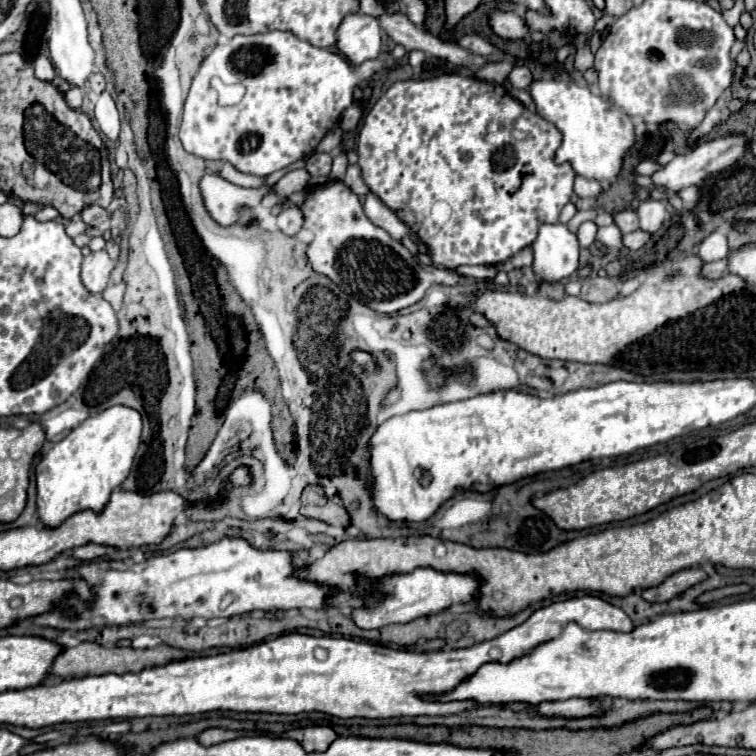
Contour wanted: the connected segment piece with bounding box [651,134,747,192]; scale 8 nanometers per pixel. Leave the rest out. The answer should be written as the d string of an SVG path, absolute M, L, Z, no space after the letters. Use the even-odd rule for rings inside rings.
M735 134L735 136L727 136L727 138L701 142L689 154L675 156L669 164L661 166L661 170L657 170L651 176L653 186L665 188L665 190L671 190L671 192L681 192L683 188L701 184L703 180L707 180L707 176L715 176L719 172L729 170L733 164L737 164L737 160L743 156L745 150L747 150L747 136L745 134Z

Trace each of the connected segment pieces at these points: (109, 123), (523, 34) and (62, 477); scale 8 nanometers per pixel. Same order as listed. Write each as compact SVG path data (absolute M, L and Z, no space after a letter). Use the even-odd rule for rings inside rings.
M103 92L99 98L97 98L97 104L95 104L95 120L101 128L101 132L109 138L109 140L117 140L119 136L119 124L121 124L121 118L119 118L119 112L115 108L115 102L111 98L109 92Z
M493 10L489 14L489 22L493 32L503 40L517 40L517 38L529 38L531 42L541 42L545 38L543 32L531 32L525 18L515 12L499 12Z
M111 406L89 416L61 442L57 442L37 464L37 512L45 526L55 528L81 510L103 510L113 488L129 476L141 442L141 414L129 406Z

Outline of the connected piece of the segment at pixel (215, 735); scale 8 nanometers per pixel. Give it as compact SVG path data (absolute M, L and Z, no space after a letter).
M209 728L205 732L201 732L197 736L197 740L203 744L203 746L213 746L213 744L221 744L221 742L227 742L227 740L233 740L233 738L239 738L241 732L235 732L235 730L225 730L225 728Z

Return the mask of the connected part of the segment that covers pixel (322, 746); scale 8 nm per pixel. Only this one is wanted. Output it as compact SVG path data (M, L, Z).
M305 726L297 730L289 730L285 732L285 736L297 740L307 752L325 752L337 738L333 728L329 726Z

